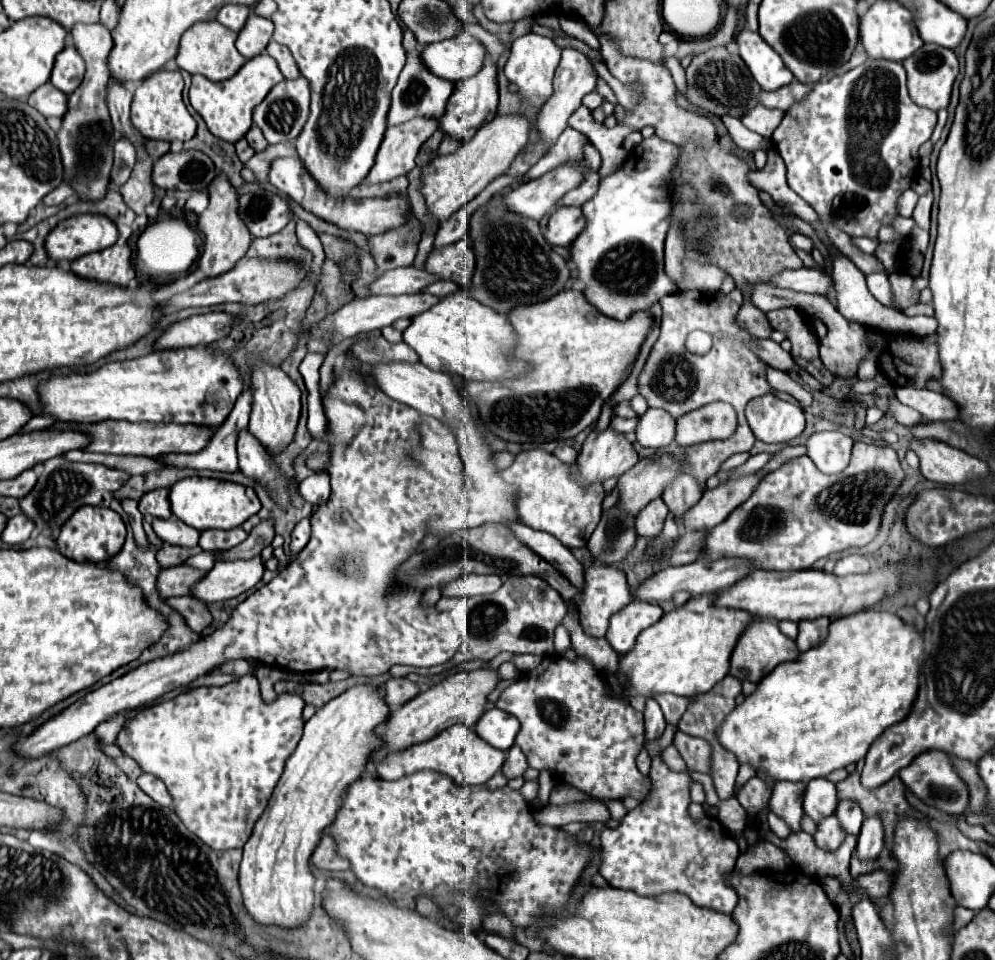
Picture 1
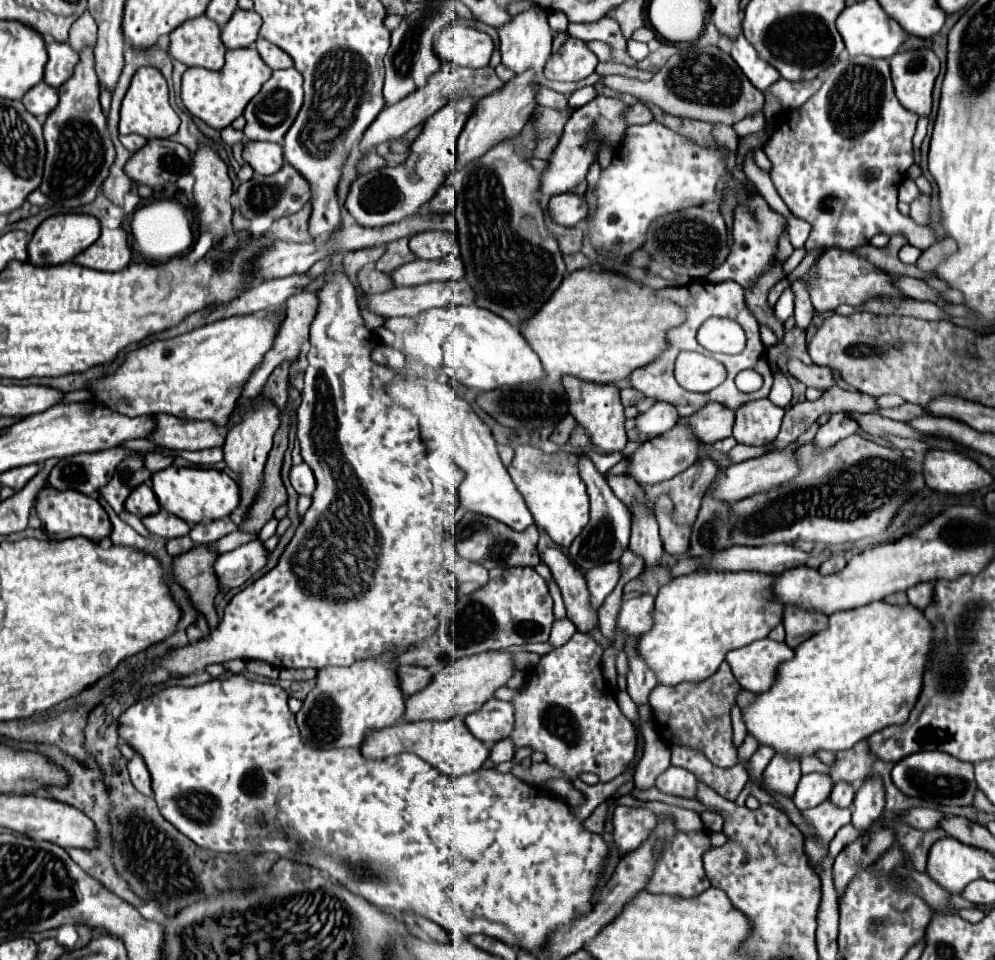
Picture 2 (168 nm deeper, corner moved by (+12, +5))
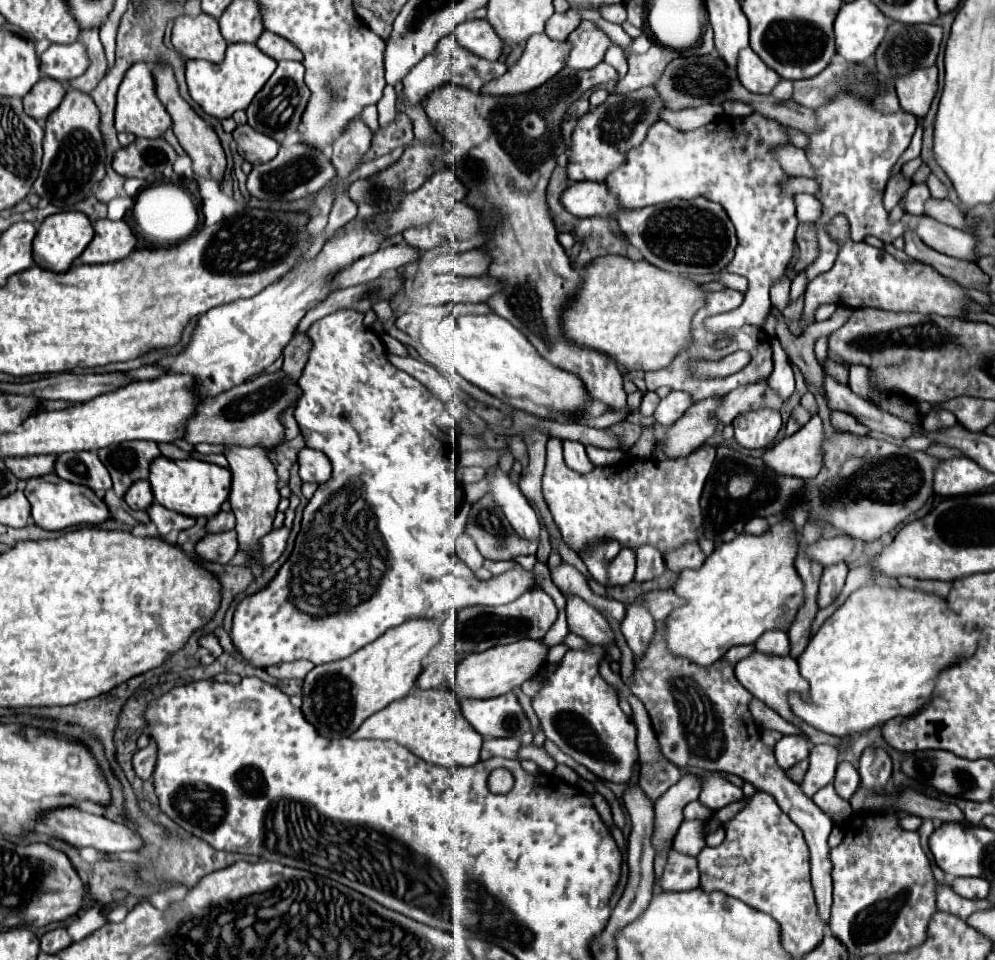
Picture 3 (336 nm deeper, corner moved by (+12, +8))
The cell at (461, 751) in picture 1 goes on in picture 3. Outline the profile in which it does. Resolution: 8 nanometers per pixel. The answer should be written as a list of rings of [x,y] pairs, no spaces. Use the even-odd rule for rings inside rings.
[[[429,689],[417,697],[407,695],[401,703],[391,703],[385,711],[377,711],[377,715],[365,719],[351,739],[391,739],[405,745],[423,761],[439,767],[475,765],[479,761],[483,741],[483,737],[463,717],[457,695],[441,689]]]

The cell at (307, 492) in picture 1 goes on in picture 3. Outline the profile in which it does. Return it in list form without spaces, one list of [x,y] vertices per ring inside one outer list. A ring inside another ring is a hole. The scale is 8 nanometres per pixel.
[[[303,447],[297,455],[299,477],[303,483],[325,483],[331,475],[331,463],[319,451]]]

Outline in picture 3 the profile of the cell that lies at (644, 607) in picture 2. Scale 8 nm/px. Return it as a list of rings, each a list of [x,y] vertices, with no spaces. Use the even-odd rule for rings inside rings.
[[[671,589],[649,591],[649,593],[645,593],[645,599],[643,599],[643,607],[651,613],[655,623],[659,623],[659,621],[663,623],[675,605],[681,605],[681,599],[677,599],[677,595],[673,595]]]

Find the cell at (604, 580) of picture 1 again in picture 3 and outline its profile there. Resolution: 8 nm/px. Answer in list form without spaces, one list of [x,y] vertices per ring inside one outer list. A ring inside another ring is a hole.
[[[621,549],[619,555],[607,565],[607,583],[609,585],[627,585],[635,575],[635,553],[633,549]]]

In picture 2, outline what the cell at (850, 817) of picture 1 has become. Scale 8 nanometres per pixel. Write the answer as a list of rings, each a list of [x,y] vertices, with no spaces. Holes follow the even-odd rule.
[[[837,782],[837,784],[833,786],[829,798],[831,798],[831,802],[837,804],[839,808],[847,808],[847,806],[851,806],[853,796],[855,796],[855,790],[853,790],[853,786],[851,786],[849,782]]]

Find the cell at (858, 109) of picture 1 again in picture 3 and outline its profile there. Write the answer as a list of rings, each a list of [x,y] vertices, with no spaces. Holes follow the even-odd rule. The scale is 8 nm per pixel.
[[[855,63],[855,65],[851,65],[849,69],[847,69],[847,77],[849,77],[849,85],[845,85],[843,87],[843,91],[841,91],[841,95],[837,93],[835,97],[831,97],[827,103],[823,103],[821,107],[817,107],[815,109],[815,115],[817,115],[817,129],[809,135],[809,133],[805,133],[807,137],[809,137],[809,145],[807,145],[807,149],[805,149],[805,153],[807,153],[807,159],[809,159],[809,163],[811,163],[811,167],[815,169],[815,181],[817,181],[817,185],[819,185],[819,191],[815,193],[815,197],[821,201],[821,205],[823,205],[823,209],[821,209],[821,217],[817,219],[817,223],[815,223],[815,227],[817,227],[817,243],[819,243],[819,257],[815,259],[815,263],[813,265],[809,265],[807,269],[805,269],[805,277],[807,277],[807,283],[811,283],[815,277],[819,277],[821,273],[825,273],[825,271],[829,271],[829,267],[833,267],[833,263],[835,263],[835,255],[837,255],[837,245],[833,243],[833,239],[829,239],[829,233],[825,231],[825,223],[829,223],[829,219],[833,217],[833,215],[837,215],[837,213],[843,213],[847,219],[849,219],[849,223],[851,223],[851,239],[853,241],[863,241],[867,235],[875,235],[875,237],[879,237],[883,243],[893,243],[893,239],[897,239],[897,237],[903,237],[907,231],[913,231],[913,233],[917,233],[919,237],[921,237],[921,241],[925,243],[925,245],[929,245],[931,249],[935,249],[935,251],[939,251],[939,253],[945,253],[945,255],[949,255],[949,257],[957,257],[957,259],[967,259],[967,261],[971,261],[973,259],[973,237],[967,233],[967,231],[961,231],[961,229],[953,229],[953,227],[949,227],[949,225],[943,225],[943,223],[937,223],[935,219],[929,219],[929,217],[925,217],[925,215],[911,215],[911,213],[907,213],[907,215],[903,215],[899,221],[889,221],[889,211],[885,209],[885,205],[883,205],[883,193],[885,193],[885,183],[889,181],[889,175],[891,175],[891,171],[893,171],[893,167],[895,167],[895,163],[899,161],[899,157],[903,155],[903,151],[909,147],[909,141],[911,141],[911,137],[913,137],[913,131],[915,131],[915,127],[917,127],[917,117],[915,115],[911,115],[911,113],[907,113],[907,111],[897,111],[897,113],[881,113],[879,109],[875,109],[875,105],[873,105],[873,97],[879,93],[879,89],[871,89],[873,87],[873,83],[869,83],[869,79],[877,79],[879,83],[885,83],[885,85],[891,85],[891,81],[889,79],[885,79],[885,77],[879,77],[871,67],[867,67],[865,63]]]

